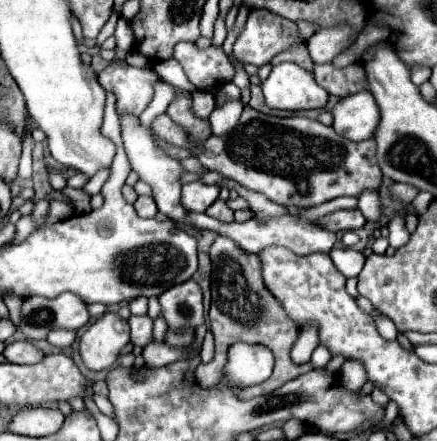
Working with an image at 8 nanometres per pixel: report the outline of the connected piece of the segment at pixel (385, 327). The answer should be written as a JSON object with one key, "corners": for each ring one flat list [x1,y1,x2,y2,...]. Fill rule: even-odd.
{"corners":[[378,316,378,332,380,332,380,336,384,336,388,340,396,340,396,336,398,336,394,322,390,318,384,318,384,316]]}

